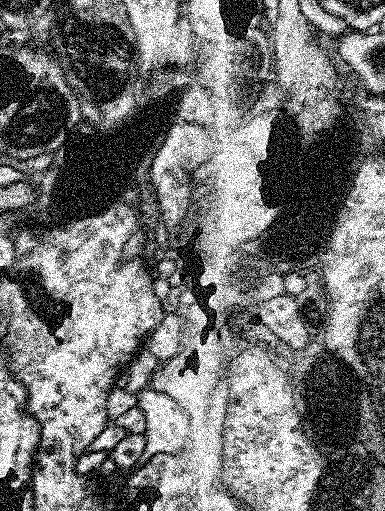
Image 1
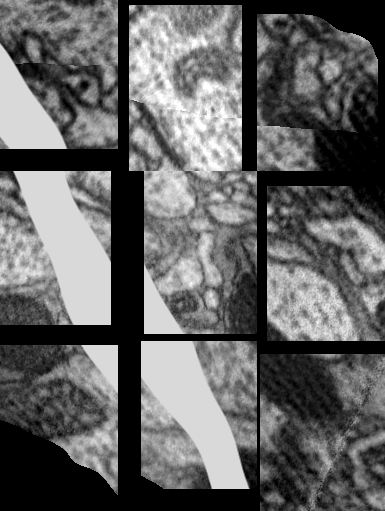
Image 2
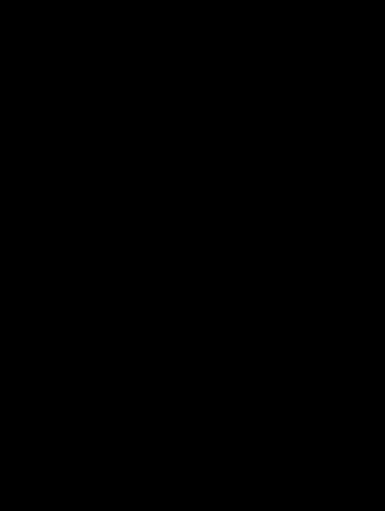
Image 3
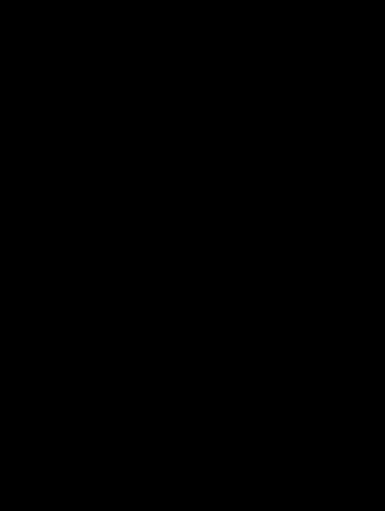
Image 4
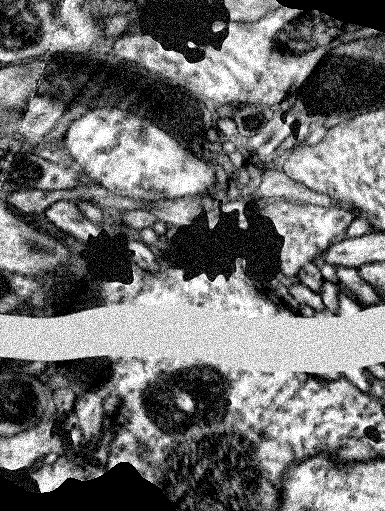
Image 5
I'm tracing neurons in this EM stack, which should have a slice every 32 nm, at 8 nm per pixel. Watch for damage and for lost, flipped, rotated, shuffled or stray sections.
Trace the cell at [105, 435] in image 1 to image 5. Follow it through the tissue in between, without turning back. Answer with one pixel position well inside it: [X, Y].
[329, 292]

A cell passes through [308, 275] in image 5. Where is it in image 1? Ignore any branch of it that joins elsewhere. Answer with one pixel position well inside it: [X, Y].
[134, 420]

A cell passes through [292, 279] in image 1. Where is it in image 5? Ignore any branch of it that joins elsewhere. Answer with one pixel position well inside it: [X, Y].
[226, 127]

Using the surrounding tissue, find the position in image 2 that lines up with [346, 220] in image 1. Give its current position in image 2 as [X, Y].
[252, 350]

